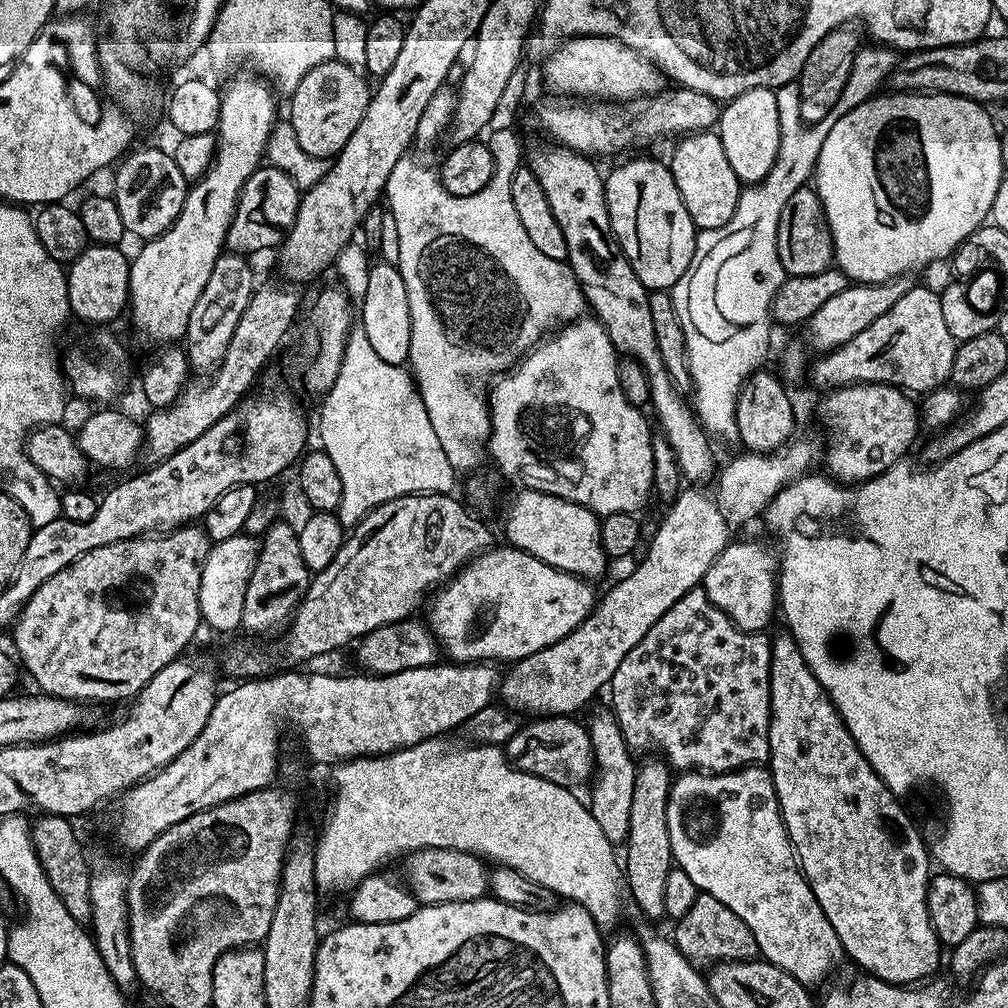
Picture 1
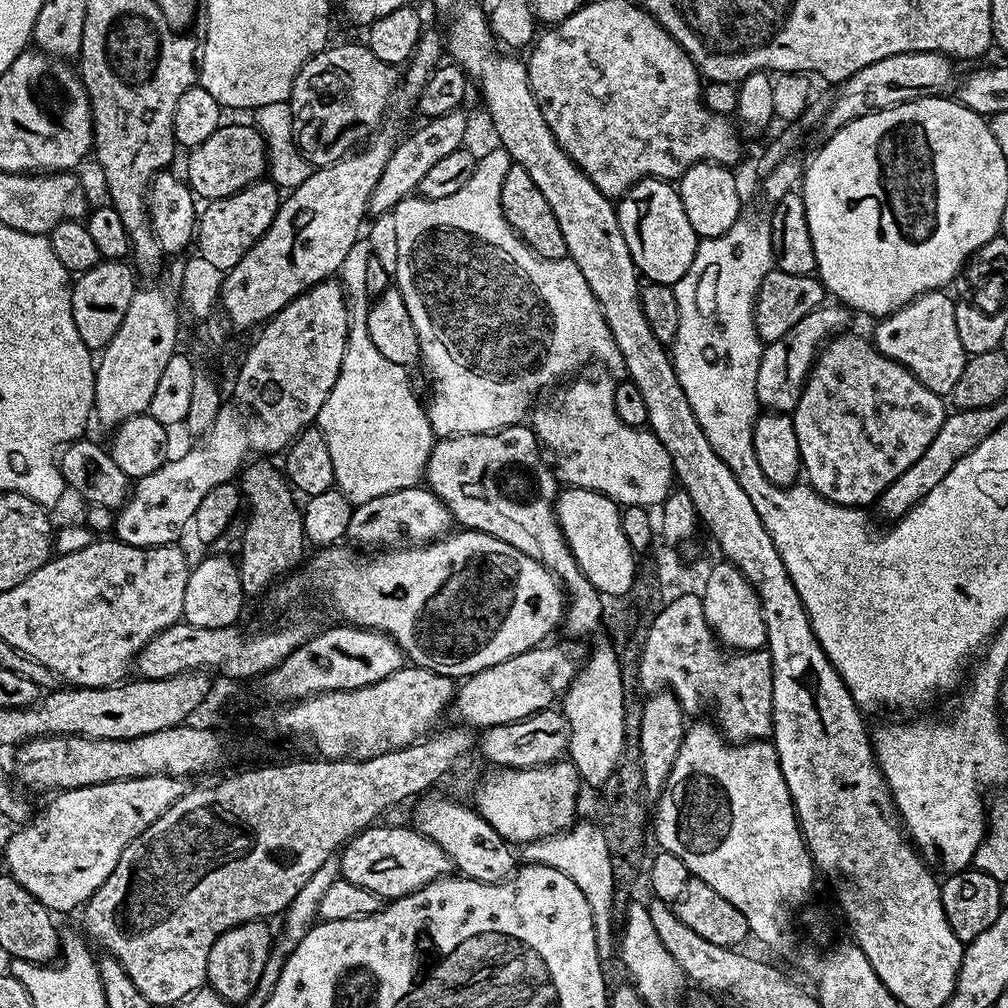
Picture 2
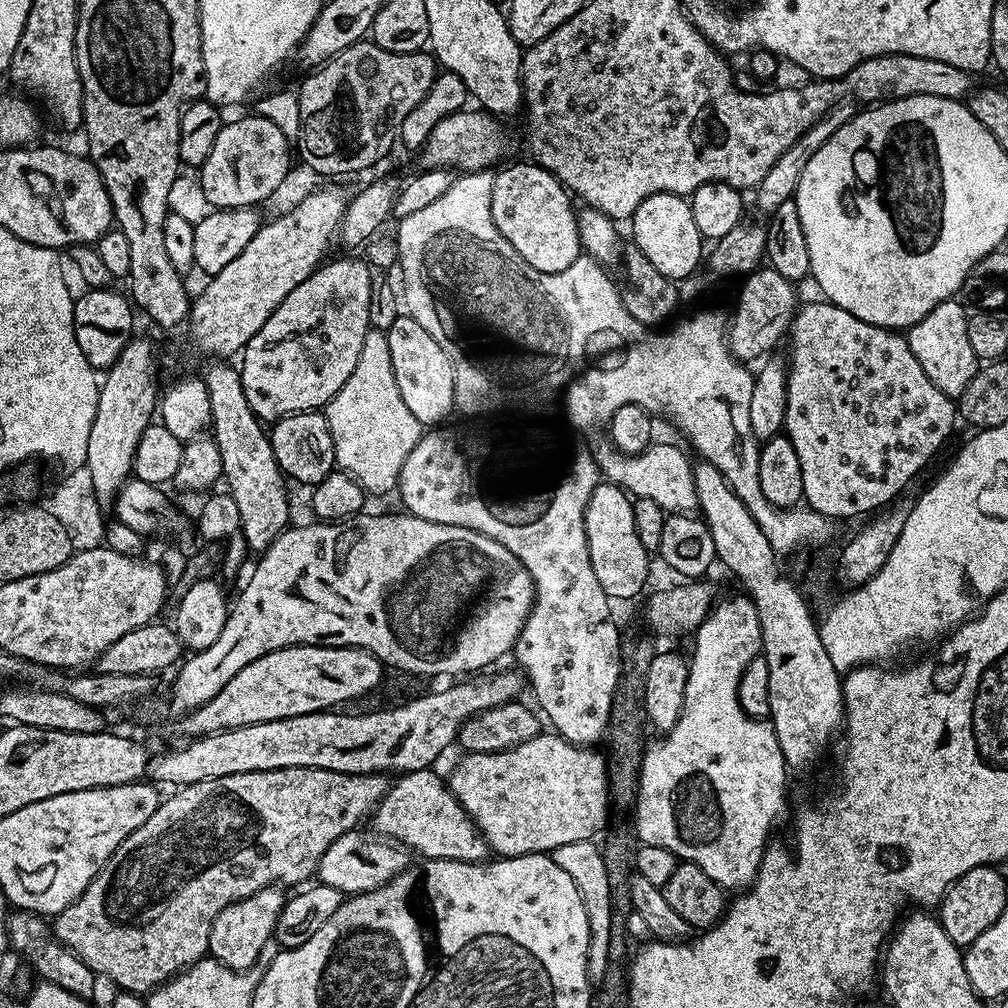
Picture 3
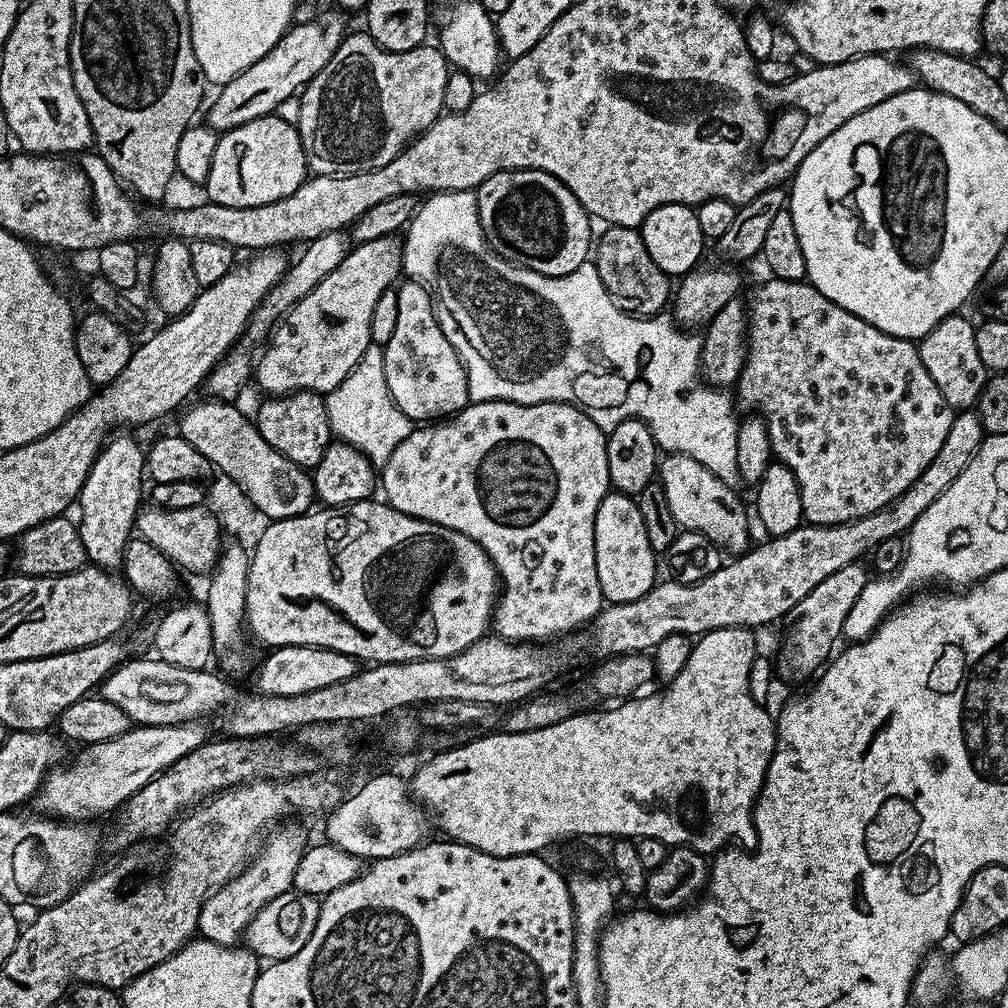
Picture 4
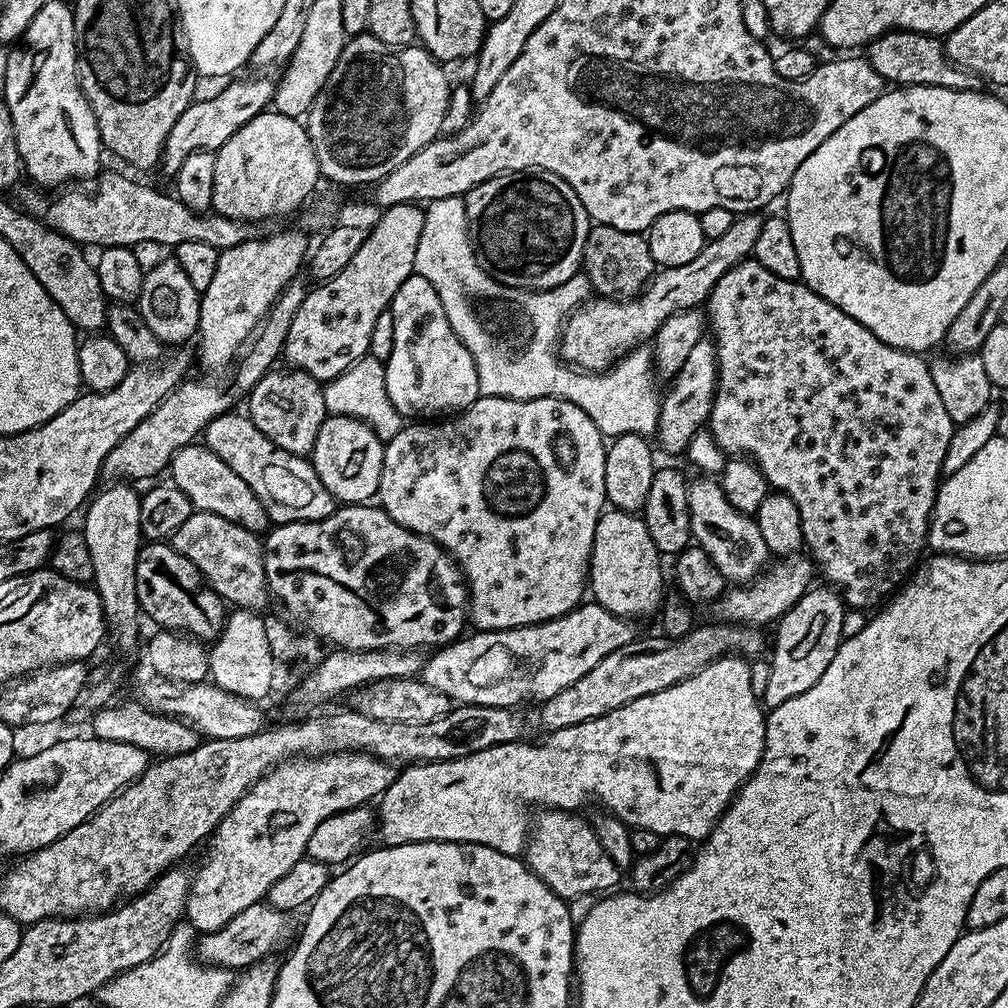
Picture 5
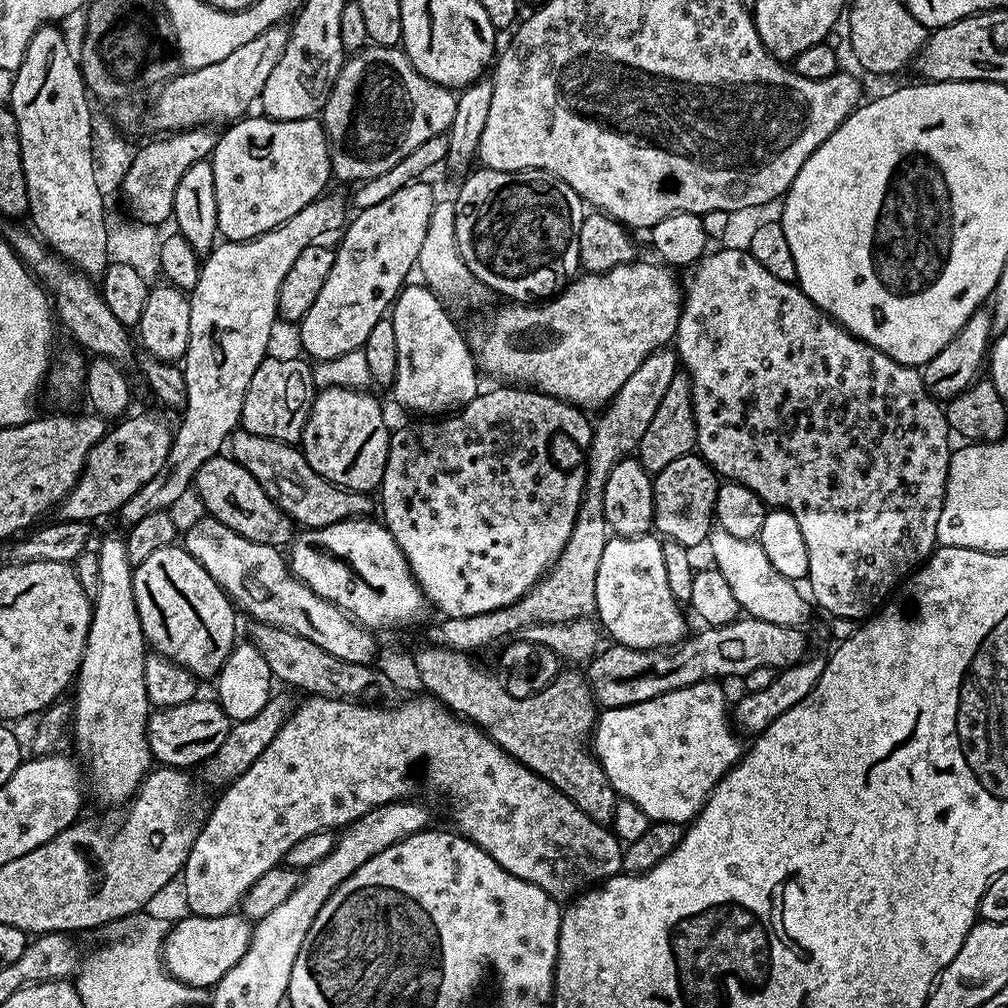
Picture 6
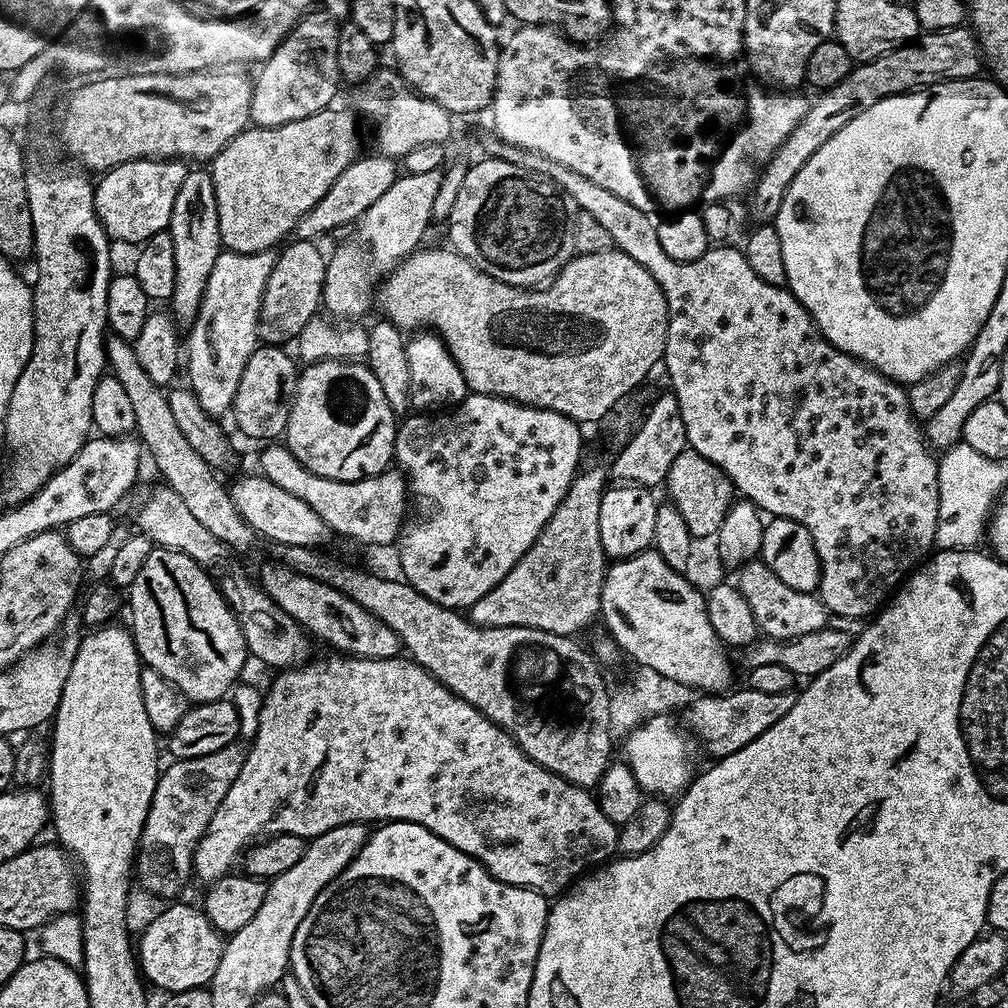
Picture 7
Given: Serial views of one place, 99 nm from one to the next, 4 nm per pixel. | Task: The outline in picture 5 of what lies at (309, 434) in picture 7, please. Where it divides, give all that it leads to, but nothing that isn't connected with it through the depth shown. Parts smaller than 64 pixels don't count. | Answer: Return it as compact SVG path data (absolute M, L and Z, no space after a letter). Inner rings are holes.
M329 415L327 420L322 422L318 430L318 438L314 442L310 453L310 463L318 478L322 478L322 486L330 490L330 494L341 505L363 504L371 501L380 491L380 479L382 478L382 458L384 457L385 441L374 434L374 430L361 420L355 420L353 416Z

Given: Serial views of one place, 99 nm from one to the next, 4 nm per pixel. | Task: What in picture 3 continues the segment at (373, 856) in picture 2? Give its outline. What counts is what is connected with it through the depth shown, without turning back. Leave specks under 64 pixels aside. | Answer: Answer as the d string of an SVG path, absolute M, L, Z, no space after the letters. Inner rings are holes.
M353 830L343 832L326 850L320 860L318 869L319 883L334 886L342 894L355 894L378 890L378 886L386 886L399 872L409 867L409 853L397 846L391 839L372 832ZM376 835L376 836L375 836ZM396 847L396 848L395 848ZM408 855L408 856L407 856Z

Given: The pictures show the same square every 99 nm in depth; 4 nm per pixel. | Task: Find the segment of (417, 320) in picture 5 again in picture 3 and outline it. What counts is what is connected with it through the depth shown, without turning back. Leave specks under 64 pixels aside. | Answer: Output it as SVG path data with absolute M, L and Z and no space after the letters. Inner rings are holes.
M400 314L386 335L390 342L394 382L398 382L402 402L406 402L410 414L414 414L414 418L418 418L422 426L443 425L447 421L444 419L456 408L454 366L446 350L442 350L442 346L438 346L438 342L434 342L434 338L430 338L430 334L422 330L422 326L418 326L414 317L407 314Z

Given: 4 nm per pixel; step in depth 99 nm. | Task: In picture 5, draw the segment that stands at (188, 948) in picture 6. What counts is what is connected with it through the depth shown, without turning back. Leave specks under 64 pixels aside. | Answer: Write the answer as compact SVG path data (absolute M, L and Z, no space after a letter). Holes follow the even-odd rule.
M267 902L246 906L246 910L242 910L242 914L234 914L234 918L226 922L226 926L203 933L195 941L195 951L205 965L243 970L273 955L271 952L283 942L284 935L288 932L288 920L290 920L289 913L280 912Z

